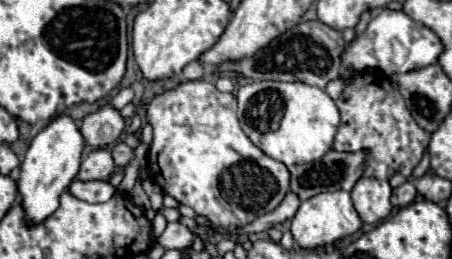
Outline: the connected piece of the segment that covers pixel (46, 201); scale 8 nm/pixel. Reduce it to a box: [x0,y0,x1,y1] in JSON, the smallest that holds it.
[16,116,84,224]

